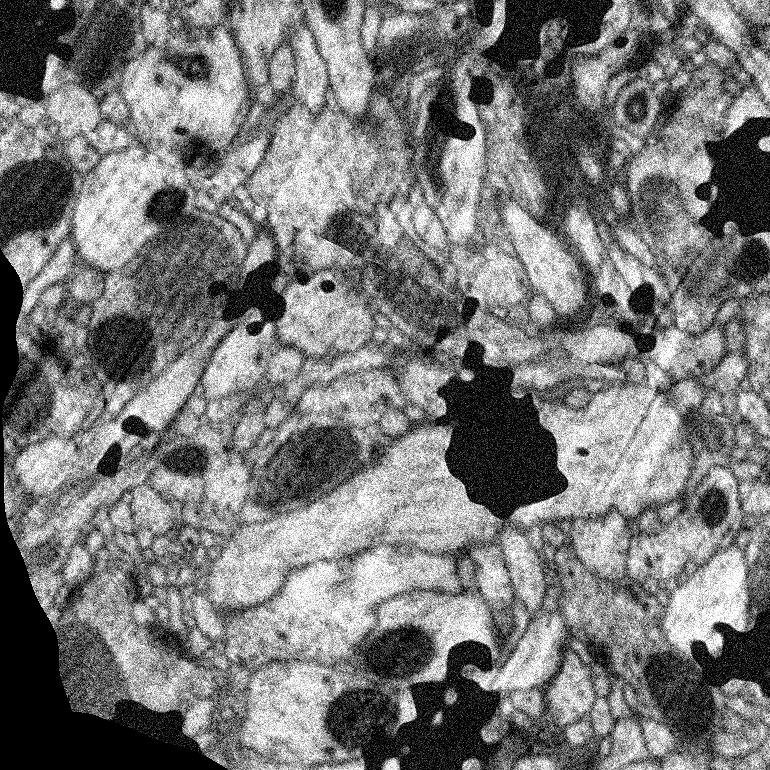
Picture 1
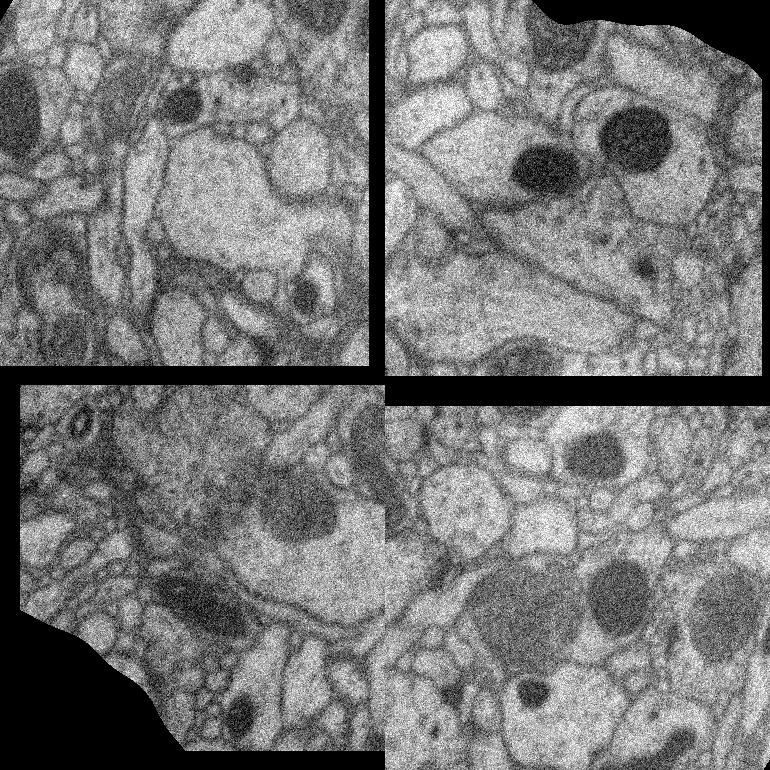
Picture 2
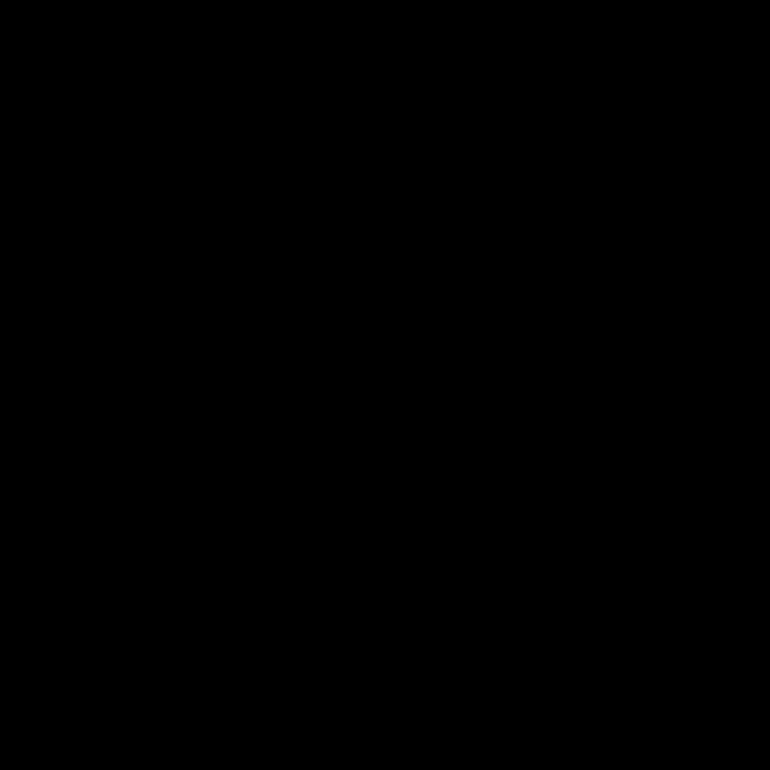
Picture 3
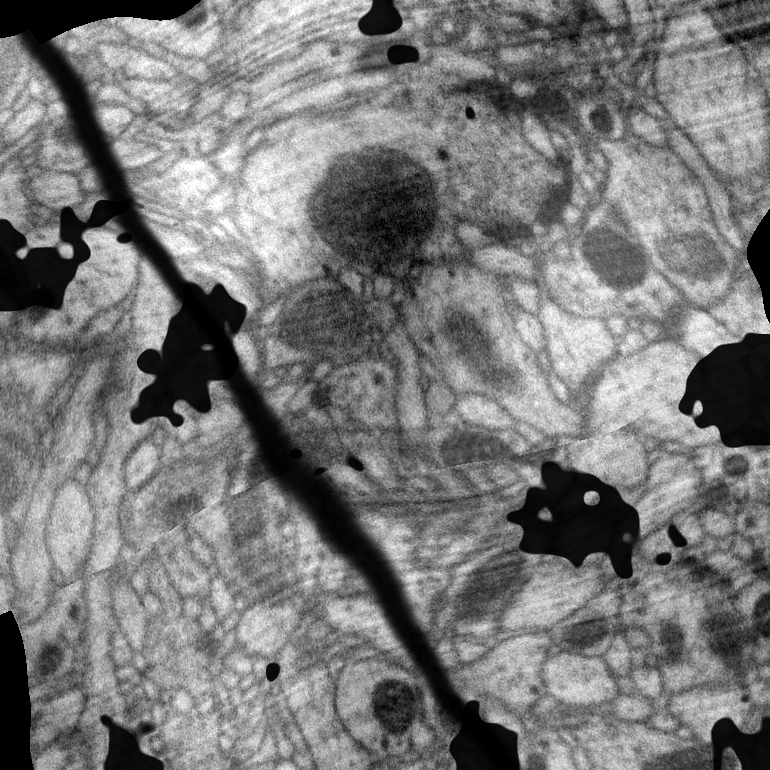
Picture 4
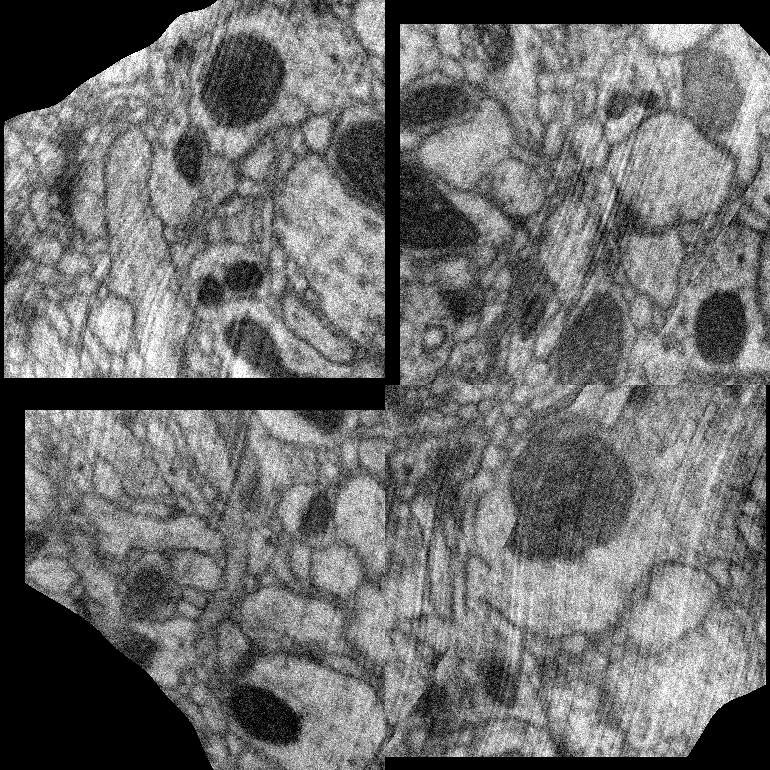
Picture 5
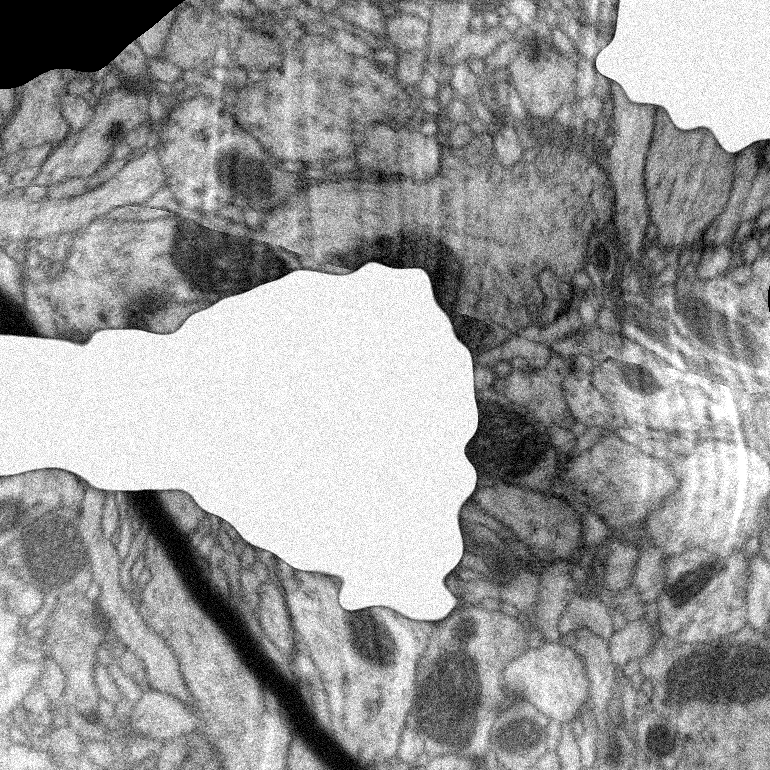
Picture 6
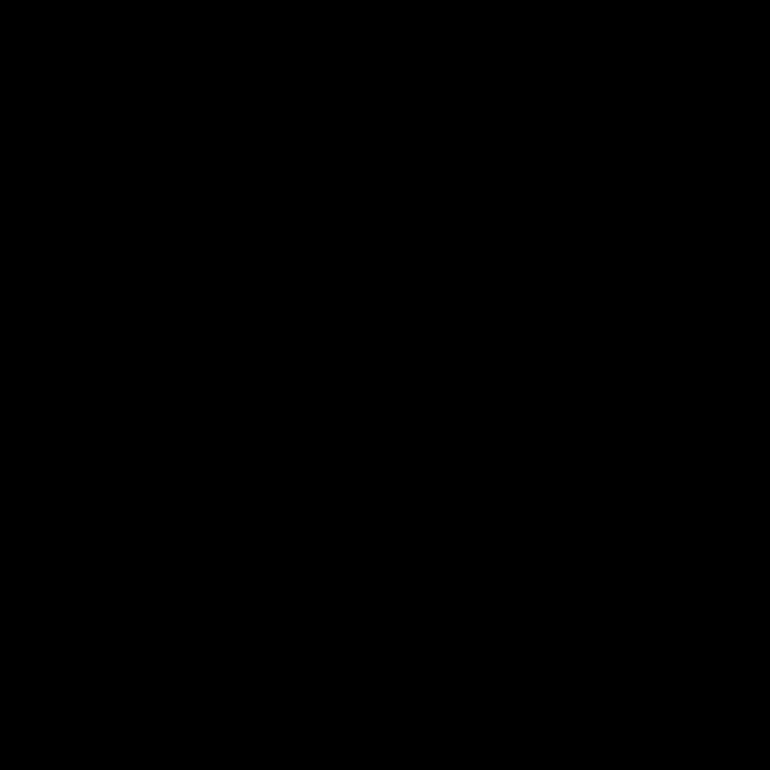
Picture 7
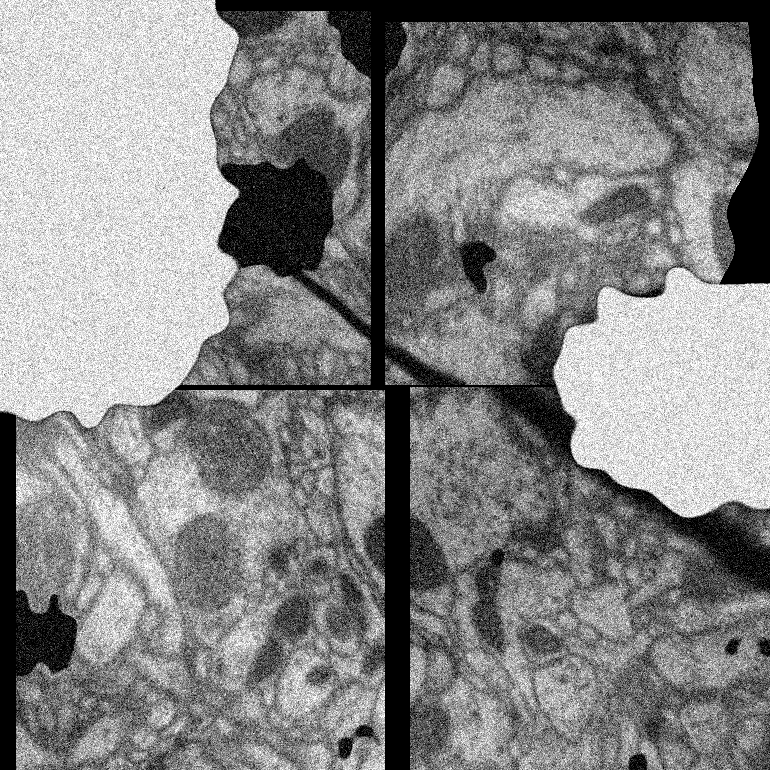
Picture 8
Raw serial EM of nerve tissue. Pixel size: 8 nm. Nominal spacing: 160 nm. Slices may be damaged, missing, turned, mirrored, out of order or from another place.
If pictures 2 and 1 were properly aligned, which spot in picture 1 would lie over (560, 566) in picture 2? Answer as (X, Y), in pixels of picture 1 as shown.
(197, 332)

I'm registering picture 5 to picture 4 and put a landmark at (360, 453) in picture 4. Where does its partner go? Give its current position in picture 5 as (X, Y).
(446, 374)

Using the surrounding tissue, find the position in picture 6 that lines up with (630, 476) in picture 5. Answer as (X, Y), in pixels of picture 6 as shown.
(455, 262)

